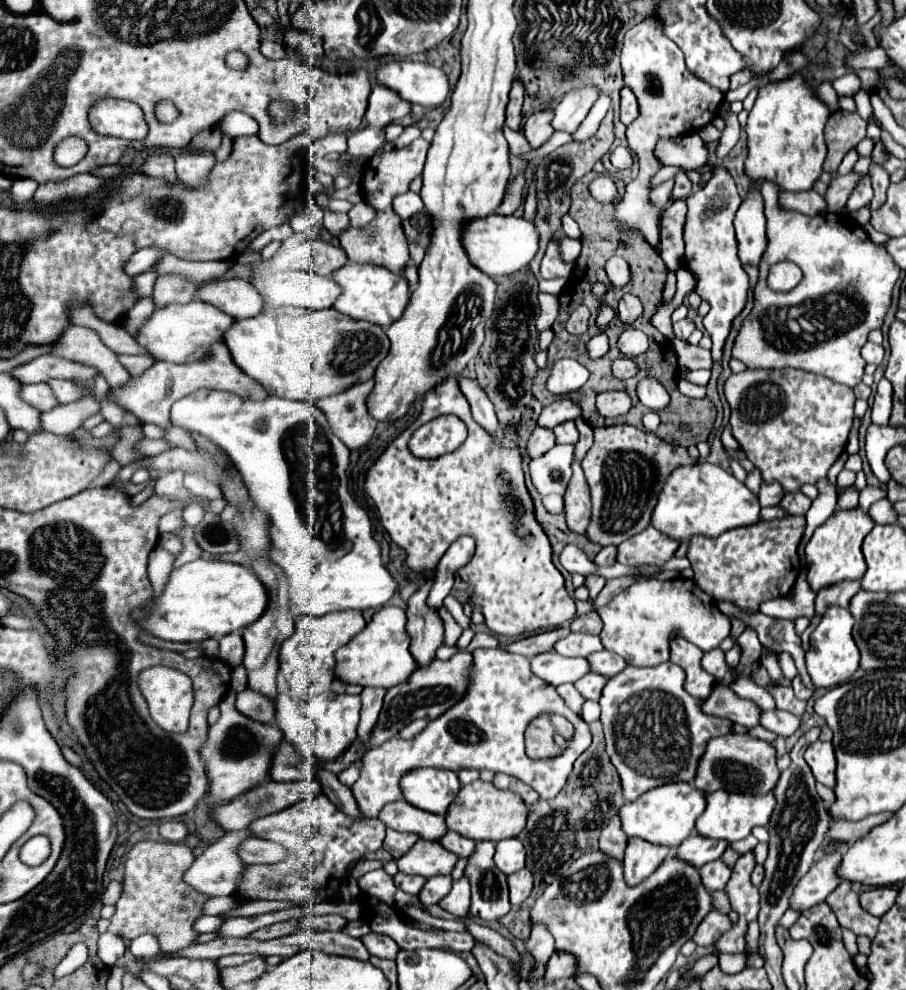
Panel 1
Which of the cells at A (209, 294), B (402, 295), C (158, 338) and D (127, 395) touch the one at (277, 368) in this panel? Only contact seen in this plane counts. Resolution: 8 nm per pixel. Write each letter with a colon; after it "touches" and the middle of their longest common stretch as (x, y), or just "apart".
A: touches (252, 317)
B: touches (358, 318)
C: touches (227, 330)
D: touches (243, 370)

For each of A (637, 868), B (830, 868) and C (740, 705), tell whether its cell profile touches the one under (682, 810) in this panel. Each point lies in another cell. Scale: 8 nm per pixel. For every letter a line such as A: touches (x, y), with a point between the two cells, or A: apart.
A: touches (652, 842)
B: apart
C: apart

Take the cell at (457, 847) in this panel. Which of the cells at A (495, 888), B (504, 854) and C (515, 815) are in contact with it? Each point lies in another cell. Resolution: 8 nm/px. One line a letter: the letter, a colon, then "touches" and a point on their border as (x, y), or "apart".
A: touches (472, 850)
B: apart
C: touches (462, 834)

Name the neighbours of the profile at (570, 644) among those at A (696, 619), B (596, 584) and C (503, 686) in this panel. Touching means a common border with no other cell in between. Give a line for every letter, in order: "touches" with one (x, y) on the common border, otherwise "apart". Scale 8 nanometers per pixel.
A: touches (601, 643)
B: apart
C: apart

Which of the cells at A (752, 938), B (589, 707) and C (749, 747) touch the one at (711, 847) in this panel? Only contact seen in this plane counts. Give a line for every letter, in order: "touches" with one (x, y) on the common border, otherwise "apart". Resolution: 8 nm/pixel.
A: apart
B: apart
C: apart

